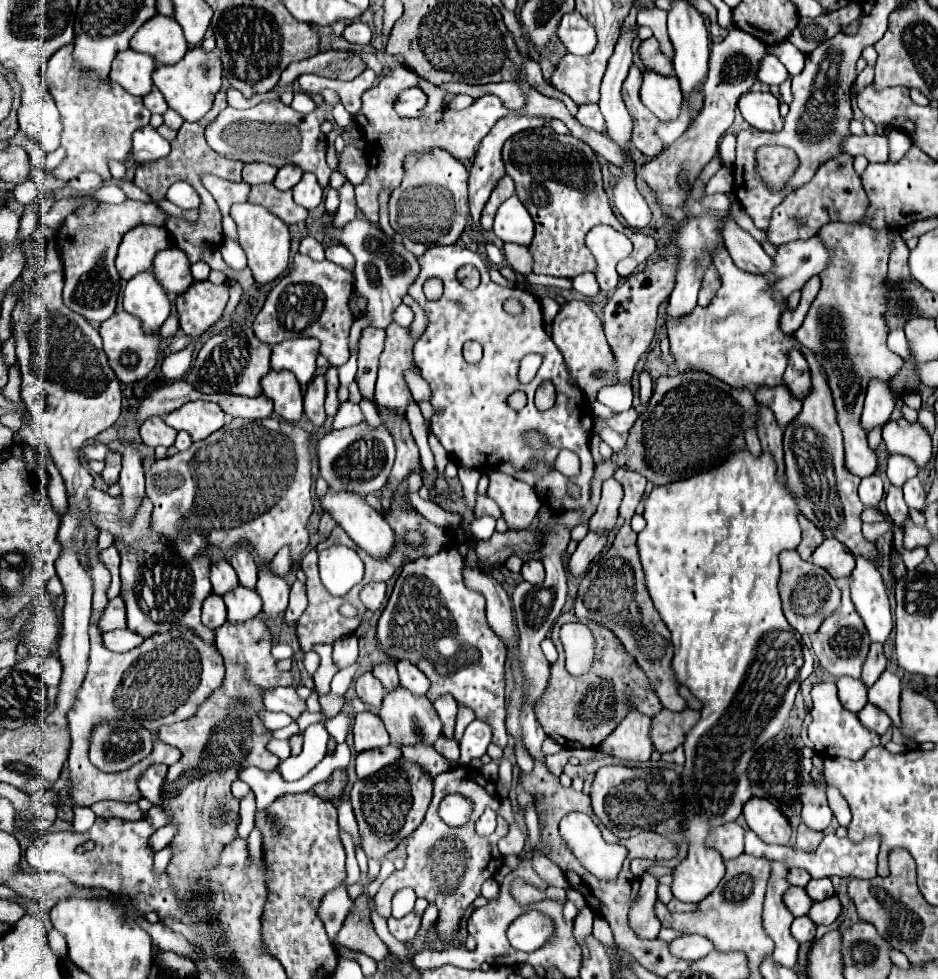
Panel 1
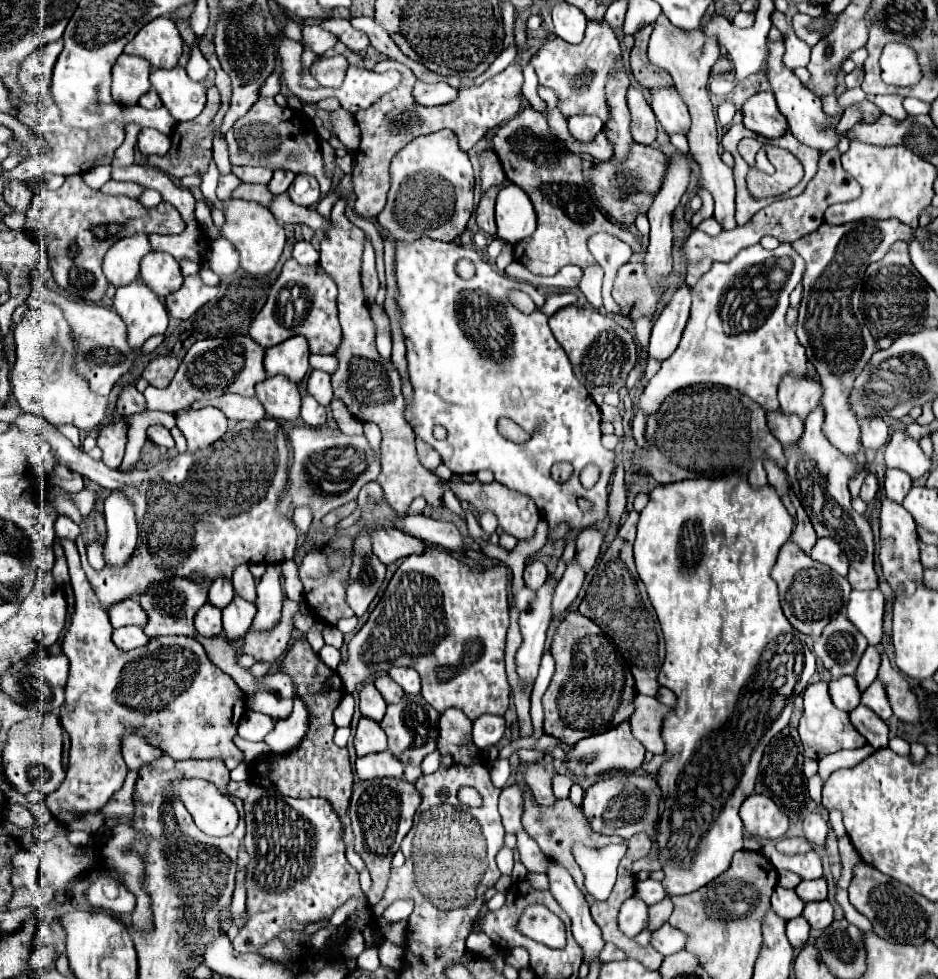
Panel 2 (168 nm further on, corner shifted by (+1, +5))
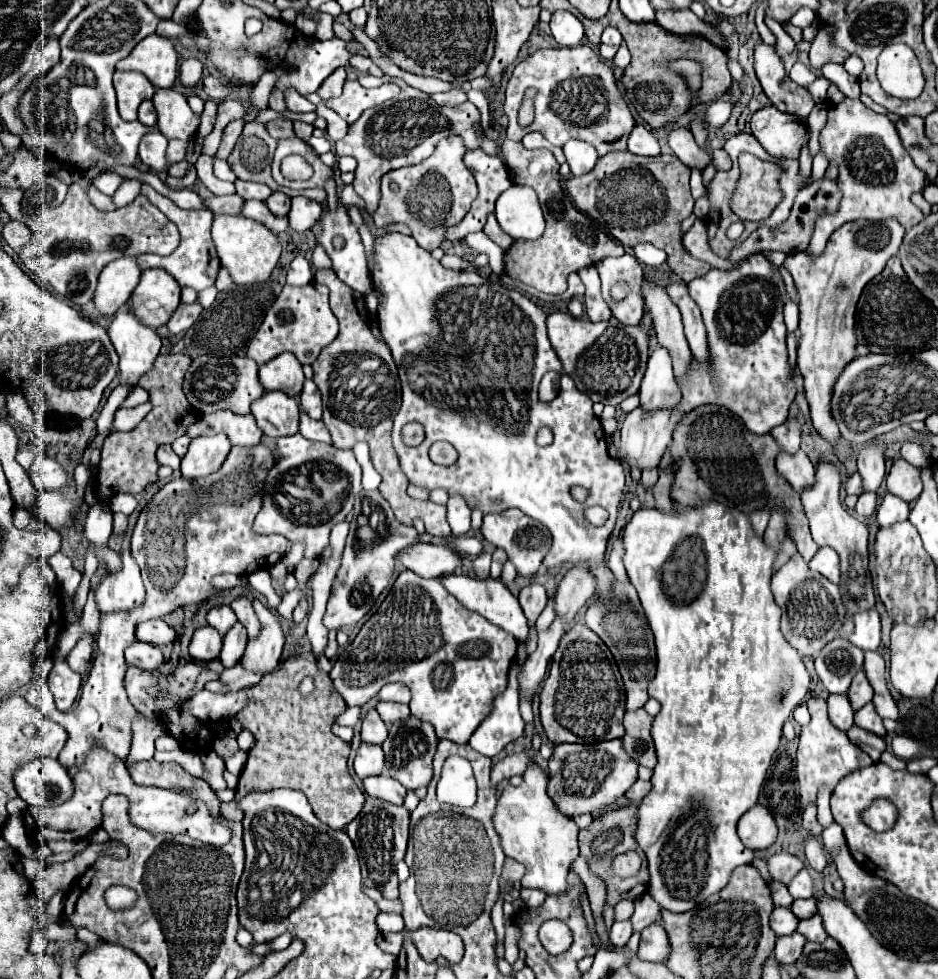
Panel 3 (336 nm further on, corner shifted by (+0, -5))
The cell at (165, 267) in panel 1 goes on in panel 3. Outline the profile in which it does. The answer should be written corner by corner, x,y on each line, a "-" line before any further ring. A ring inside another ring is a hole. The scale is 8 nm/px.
164,269
142,271
140,283
128,299
128,309
140,323
158,329
180,305
180,289

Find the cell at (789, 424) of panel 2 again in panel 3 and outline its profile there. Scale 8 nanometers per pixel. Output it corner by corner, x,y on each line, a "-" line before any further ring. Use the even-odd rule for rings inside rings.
798,451
794,457
790,457
788,453
782,453
778,455
776,459
776,467
778,467
778,473
792,485
794,491
802,493
804,489
812,487
814,485
814,475
816,475
816,467
810,463
810,459

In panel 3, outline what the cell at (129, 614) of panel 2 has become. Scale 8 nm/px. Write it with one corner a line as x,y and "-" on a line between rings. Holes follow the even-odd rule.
150,619
138,625
136,629
136,639
152,645
170,645
178,639
176,631
162,619

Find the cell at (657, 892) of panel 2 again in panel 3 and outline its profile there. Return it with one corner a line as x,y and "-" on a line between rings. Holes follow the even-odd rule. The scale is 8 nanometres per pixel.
646,893
640,895
634,903
636,903
636,911
630,917
634,933
640,933
652,921
660,921
660,905
656,905
656,901
650,901

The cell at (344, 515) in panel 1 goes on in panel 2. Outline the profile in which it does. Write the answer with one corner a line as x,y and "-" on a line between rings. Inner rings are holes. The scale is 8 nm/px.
381,529
369,533
373,555
379,557
381,563
391,565
397,559
405,559
413,553
421,553
425,549
425,541
415,539
399,529

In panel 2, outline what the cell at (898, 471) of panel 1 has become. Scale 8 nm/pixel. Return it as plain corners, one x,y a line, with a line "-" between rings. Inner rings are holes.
887,469
887,477
885,477
885,495
887,495
889,499
901,503
911,485
913,485
913,481
911,481
909,473
899,471
899,469

